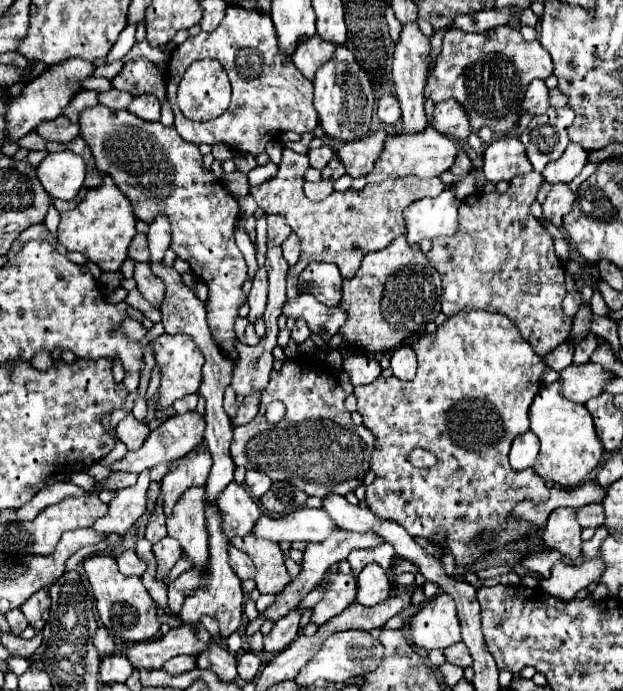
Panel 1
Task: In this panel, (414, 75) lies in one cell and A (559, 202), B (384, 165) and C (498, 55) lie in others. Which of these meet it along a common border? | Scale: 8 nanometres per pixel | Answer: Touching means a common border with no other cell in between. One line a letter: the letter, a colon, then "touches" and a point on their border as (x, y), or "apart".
A: apart
B: touches (414, 134)
C: touches (425, 85)

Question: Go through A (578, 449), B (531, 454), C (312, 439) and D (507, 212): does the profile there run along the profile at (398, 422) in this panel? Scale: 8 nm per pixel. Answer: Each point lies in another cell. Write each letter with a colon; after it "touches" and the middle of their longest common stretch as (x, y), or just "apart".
A: touches (531, 404)
B: touches (509, 451)
C: touches (375, 442)
D: touches (510, 319)

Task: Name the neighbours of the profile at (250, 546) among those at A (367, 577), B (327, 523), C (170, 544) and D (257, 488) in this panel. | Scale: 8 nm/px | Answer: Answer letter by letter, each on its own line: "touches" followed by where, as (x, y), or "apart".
A: apart
B: touches (265, 538)
C: apart
D: apart

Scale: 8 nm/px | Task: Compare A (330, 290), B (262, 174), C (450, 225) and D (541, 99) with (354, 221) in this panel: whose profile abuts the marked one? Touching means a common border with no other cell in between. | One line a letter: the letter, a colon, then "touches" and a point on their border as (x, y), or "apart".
A: touches (318, 261)
B: touches (266, 180)
C: touches (417, 200)
D: apart

